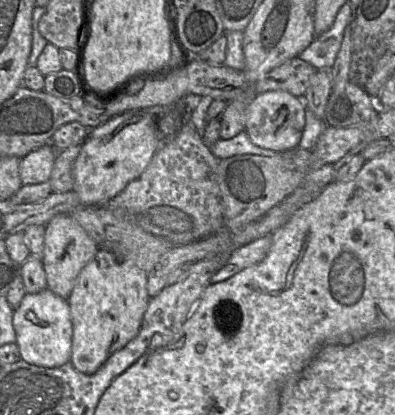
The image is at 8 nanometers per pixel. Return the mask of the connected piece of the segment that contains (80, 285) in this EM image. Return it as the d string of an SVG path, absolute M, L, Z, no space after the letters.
M99 249L79 273L67 299L72 319L73 335L70 362L84 374L96 372L117 350L135 338L140 330L150 296L147 291L147 273L106 249Z

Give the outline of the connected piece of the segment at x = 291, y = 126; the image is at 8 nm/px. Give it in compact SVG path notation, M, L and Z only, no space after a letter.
M282 90L258 94L246 108L245 132L251 141L265 149L283 152L298 146L305 125L306 106L302 98Z

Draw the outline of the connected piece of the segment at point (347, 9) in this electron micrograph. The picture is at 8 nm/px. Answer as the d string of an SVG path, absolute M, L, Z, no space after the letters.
M346 2L339 10L332 27L323 34L316 36L312 43L298 58L313 65L316 69L329 70L341 47L344 31L352 21L352 8Z

